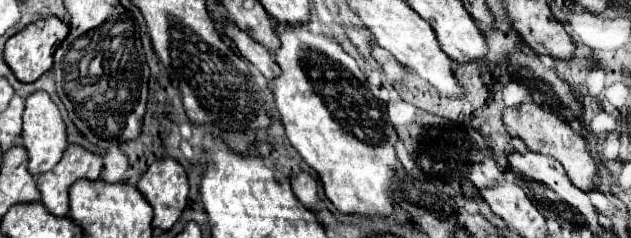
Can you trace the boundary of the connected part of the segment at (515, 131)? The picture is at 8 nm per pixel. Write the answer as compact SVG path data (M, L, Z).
M522 103L520 107L512 107L512 109L506 107L502 111L502 123L506 125L506 131L510 135L522 139L528 149L552 155L556 161L560 161L564 171L568 173L568 179L572 179L572 185L576 185L578 189L584 189L584 191L594 189L592 177L596 173L596 163L586 149L586 141L568 123L558 119L556 115L548 115L548 111L544 111L536 103Z

